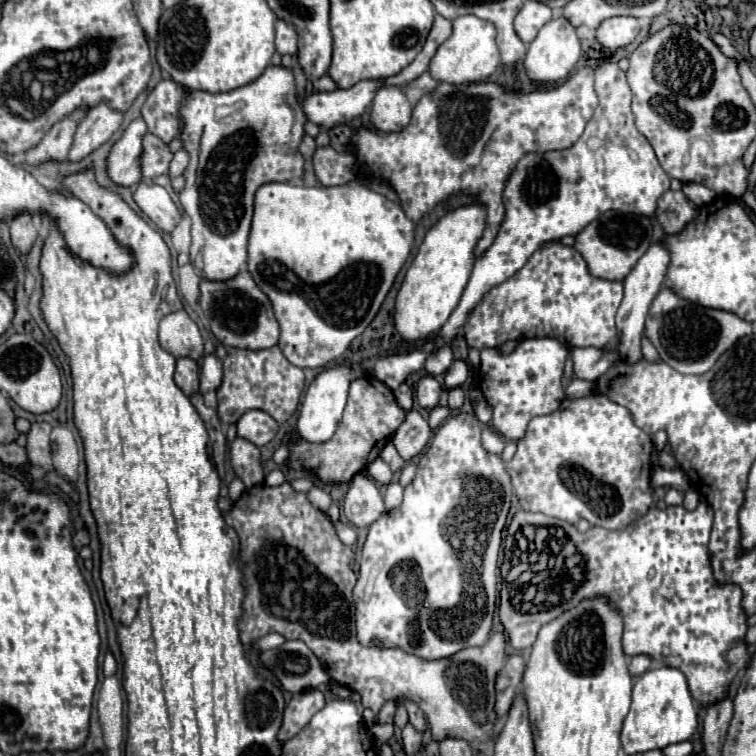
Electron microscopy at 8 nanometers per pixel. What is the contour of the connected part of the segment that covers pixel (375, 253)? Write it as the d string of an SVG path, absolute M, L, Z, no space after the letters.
M351 180L341 186L331 186L331 188L325 188L325 186L307 186L305 188L305 186L293 186L289 182L263 184L255 194L255 216L253 216L253 226L251 226L251 234L249 234L249 262L247 264L249 264L249 272L251 272L253 280L257 282L257 286L273 302L275 318L281 326L279 348L283 350L285 358L299 368L321 368L321 366L341 358L343 352L347 350L347 346L351 344L351 340L357 338L375 318L389 288L393 286L395 276L399 274L399 270L405 264L405 260L413 248L413 242L415 242L415 222L405 216L401 206L397 202L389 200L387 196L367 188L365 184L361 184L357 180Z

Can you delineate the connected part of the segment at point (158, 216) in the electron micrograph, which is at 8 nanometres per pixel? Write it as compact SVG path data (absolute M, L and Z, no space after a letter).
M139 182L139 186L133 192L133 200L165 232L173 232L173 228L181 220L181 212L173 204L171 196L167 194L165 188L157 184Z

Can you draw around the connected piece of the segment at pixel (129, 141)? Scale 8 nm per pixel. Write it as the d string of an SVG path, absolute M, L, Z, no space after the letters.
M137 118L125 128L123 136L113 144L107 156L107 176L115 184L135 186L141 180L139 154L141 154L141 138L145 132L147 132L145 120Z

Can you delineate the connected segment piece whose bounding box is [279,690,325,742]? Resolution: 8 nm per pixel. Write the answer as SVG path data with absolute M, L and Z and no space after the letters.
M307 690L295 694L283 712L283 724L279 728L279 742L285 742L293 738L297 732L301 732L315 712L319 712L325 706L325 696L319 690Z

